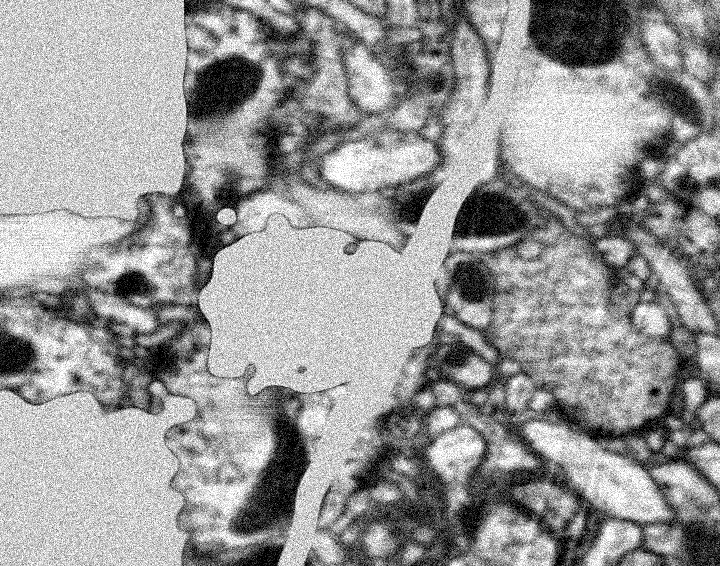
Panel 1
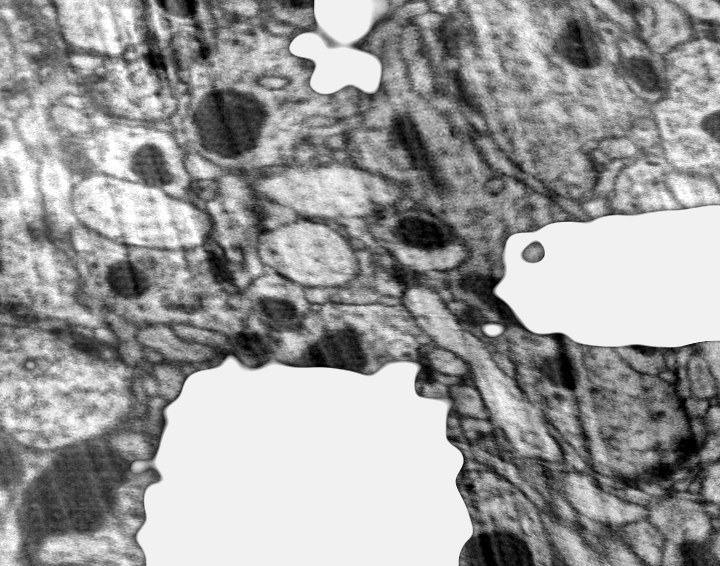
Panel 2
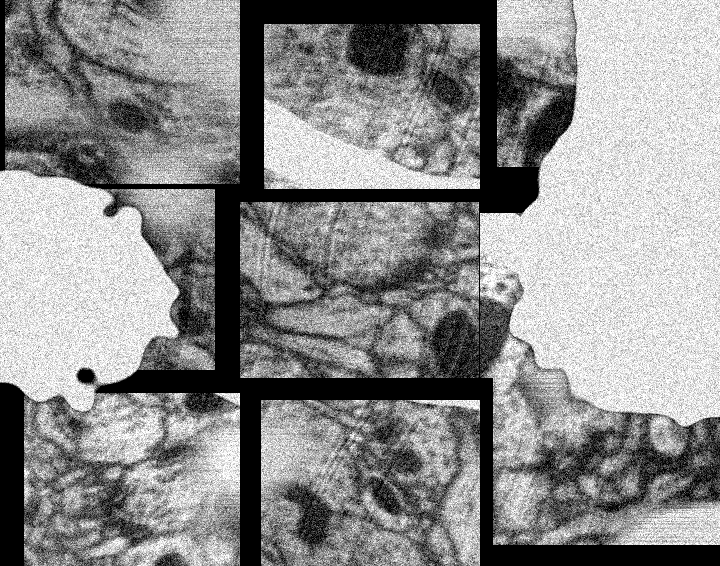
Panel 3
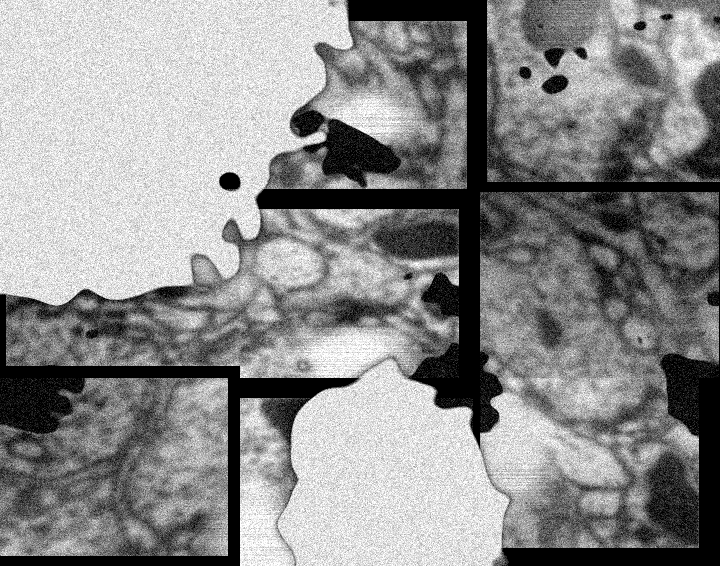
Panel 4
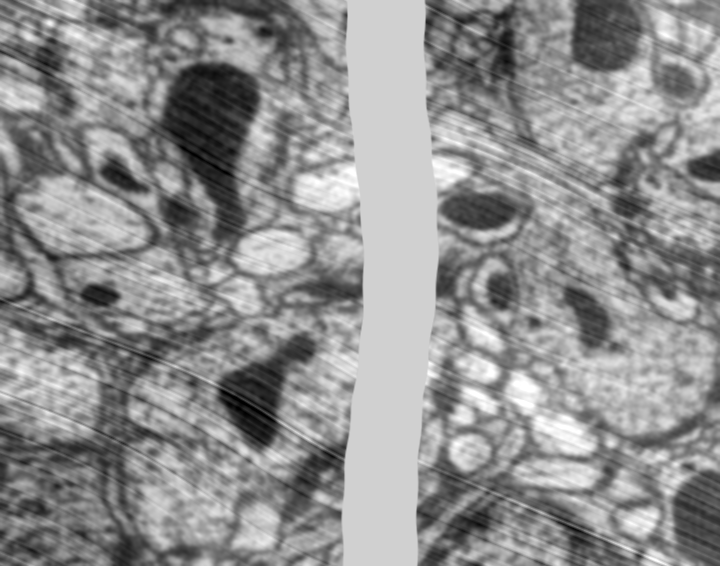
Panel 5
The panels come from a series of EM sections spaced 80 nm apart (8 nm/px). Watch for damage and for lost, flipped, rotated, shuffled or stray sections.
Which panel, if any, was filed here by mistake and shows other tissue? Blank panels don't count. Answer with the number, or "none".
none

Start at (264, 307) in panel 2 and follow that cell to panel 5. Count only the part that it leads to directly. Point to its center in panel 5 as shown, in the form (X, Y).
(241, 290)

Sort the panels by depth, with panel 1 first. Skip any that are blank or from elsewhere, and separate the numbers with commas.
1, 4, 5, 3, 2

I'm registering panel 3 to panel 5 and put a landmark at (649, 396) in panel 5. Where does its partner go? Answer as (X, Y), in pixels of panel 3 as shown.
(358, 241)

